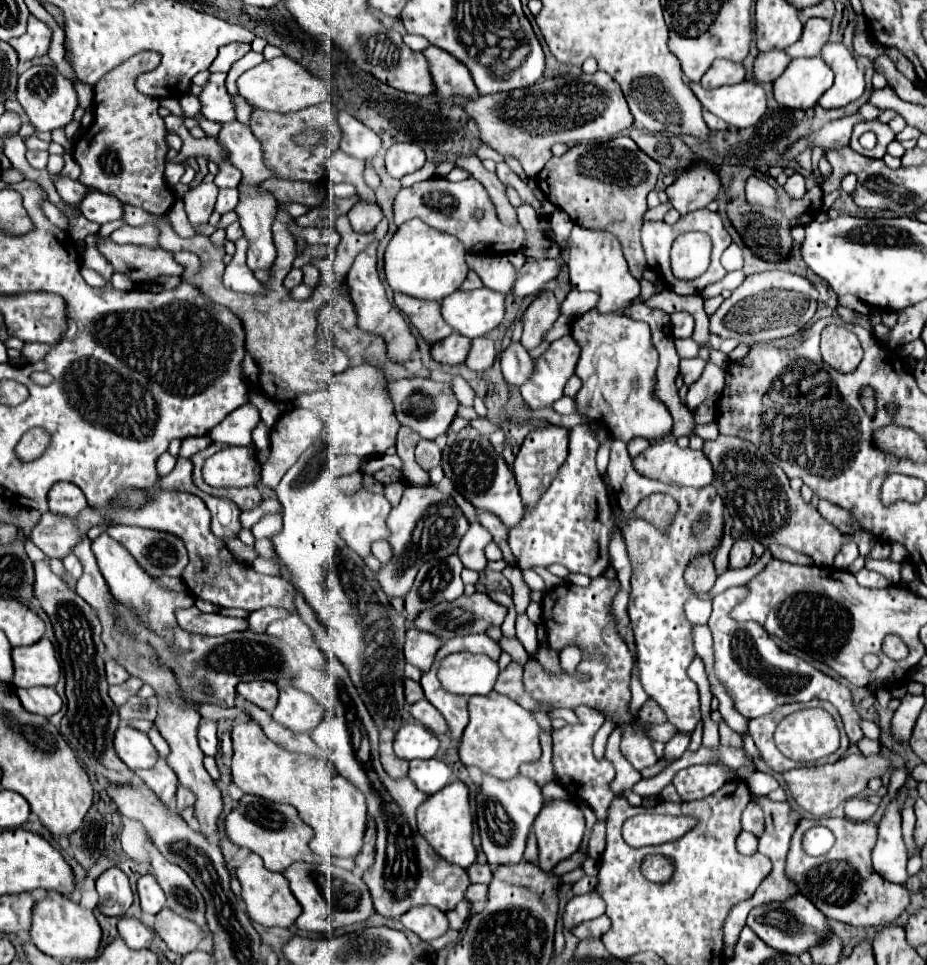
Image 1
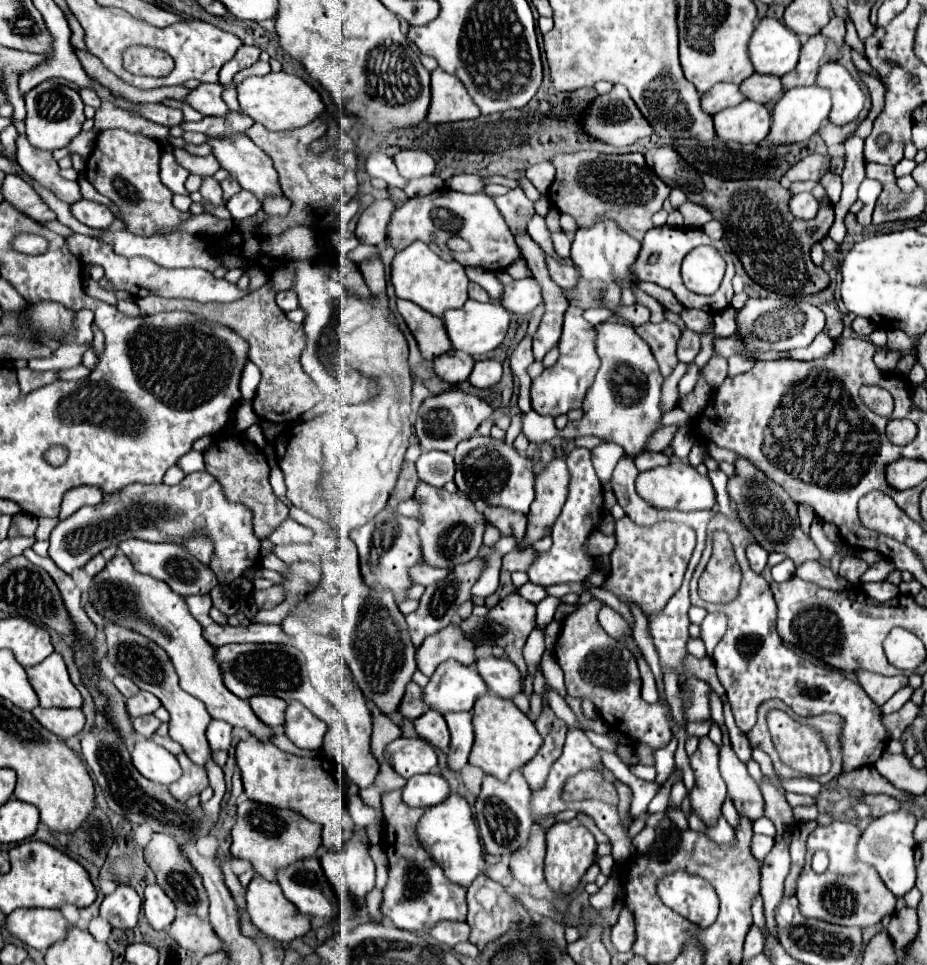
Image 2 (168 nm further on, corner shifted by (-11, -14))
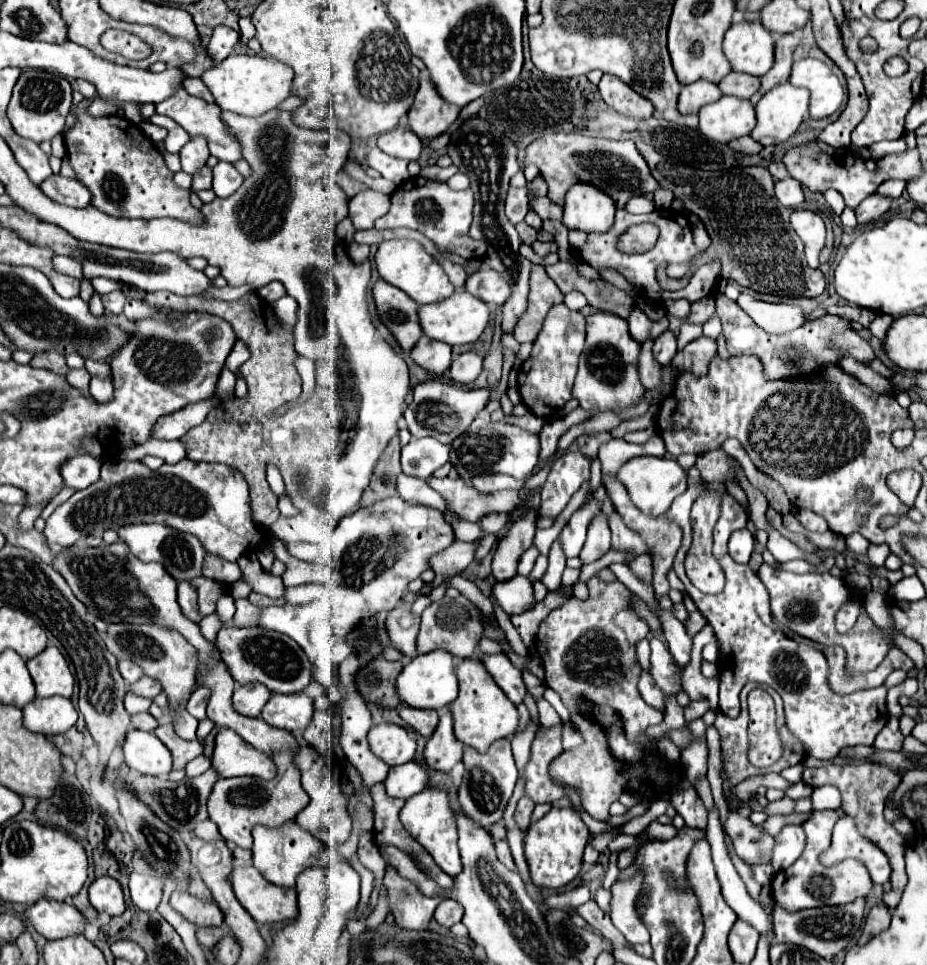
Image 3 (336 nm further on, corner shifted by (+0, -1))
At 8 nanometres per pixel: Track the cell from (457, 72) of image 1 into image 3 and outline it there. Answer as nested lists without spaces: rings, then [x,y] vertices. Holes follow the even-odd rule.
[[[423,75],[415,101],[407,113],[411,129],[421,139],[435,139],[443,135],[459,117],[459,107],[445,103],[429,77]]]

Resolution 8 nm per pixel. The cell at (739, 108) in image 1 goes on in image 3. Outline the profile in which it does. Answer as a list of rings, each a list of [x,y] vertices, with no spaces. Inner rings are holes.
[[[727,95],[711,105],[701,107],[699,111],[699,131],[717,143],[729,143],[749,135],[755,121],[755,107],[747,99]]]

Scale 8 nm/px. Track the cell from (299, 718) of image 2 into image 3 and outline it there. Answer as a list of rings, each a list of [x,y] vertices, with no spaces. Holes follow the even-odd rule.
[[[303,691],[293,695],[271,695],[261,711],[261,719],[287,731],[303,731],[313,717],[313,699]]]

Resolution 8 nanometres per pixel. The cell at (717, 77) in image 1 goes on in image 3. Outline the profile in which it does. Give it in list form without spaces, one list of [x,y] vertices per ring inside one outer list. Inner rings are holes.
[[[695,81],[691,85],[681,87],[677,109],[679,113],[699,113],[699,109],[707,103],[713,103],[721,97],[721,91],[715,83]]]

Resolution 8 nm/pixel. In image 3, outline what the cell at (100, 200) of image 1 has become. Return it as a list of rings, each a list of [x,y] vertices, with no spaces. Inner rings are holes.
[[[51,175],[47,177],[39,189],[53,201],[67,205],[67,207],[87,207],[91,203],[91,193],[87,191],[87,187],[77,181],[77,179],[69,179],[63,175]]]

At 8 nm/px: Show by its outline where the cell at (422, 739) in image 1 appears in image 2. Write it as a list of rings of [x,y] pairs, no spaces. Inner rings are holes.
[[[422,738],[394,740],[392,744],[388,744],[386,758],[392,764],[392,768],[404,778],[432,772],[438,764],[434,748]]]

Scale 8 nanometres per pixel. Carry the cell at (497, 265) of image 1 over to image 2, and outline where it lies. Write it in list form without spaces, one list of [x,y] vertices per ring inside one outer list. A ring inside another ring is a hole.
[[[472,266],[466,268],[466,274],[468,274],[468,278],[470,278],[472,282],[480,284],[480,286],[490,294],[492,300],[500,300],[500,298],[502,298],[504,284],[496,278],[496,274],[492,274],[492,272],[488,272],[488,270],[482,270],[482,268],[472,268]]]

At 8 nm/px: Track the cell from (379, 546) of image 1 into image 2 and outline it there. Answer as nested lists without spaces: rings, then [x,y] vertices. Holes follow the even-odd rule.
[[[416,564],[408,570],[408,576],[414,584],[422,584],[422,586],[428,586],[436,580],[442,580],[444,576],[448,576],[448,568],[446,570],[440,570],[440,568],[432,568],[432,566],[426,566],[426,564]]]

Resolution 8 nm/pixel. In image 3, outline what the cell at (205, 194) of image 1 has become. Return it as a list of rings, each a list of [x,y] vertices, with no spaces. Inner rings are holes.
[[[203,135],[191,137],[187,145],[183,145],[181,149],[181,165],[183,171],[187,171],[189,175],[195,175],[209,159],[209,149],[207,149],[207,139]]]

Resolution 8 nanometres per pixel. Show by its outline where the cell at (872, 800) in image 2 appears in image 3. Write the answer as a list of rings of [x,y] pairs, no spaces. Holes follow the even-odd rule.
[[[861,763],[861,765],[825,765],[825,767],[817,767],[817,769],[809,769],[805,767],[803,771],[803,783],[807,783],[809,787],[821,787],[821,785],[833,785],[841,791],[841,809],[845,811],[845,815],[855,819],[855,827],[857,831],[869,839],[871,843],[875,843],[877,847],[881,847],[881,851],[887,855],[889,863],[891,863],[891,891],[883,895],[883,901],[887,907],[895,909],[903,889],[907,885],[907,873],[905,873],[905,839],[895,831],[895,827],[891,823],[887,823],[883,819],[883,807],[885,807],[885,799],[891,791],[897,789],[897,785],[901,783],[899,775],[895,771],[891,771],[887,765],[883,763]]]

